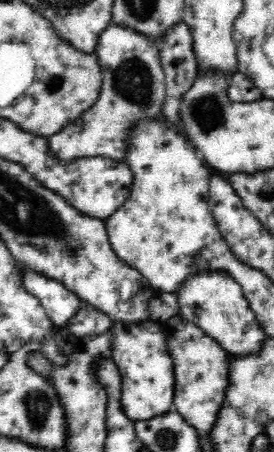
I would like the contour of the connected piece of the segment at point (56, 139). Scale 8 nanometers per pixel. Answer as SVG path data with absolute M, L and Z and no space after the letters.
M111 23L97 37L95 53L102 68L102 87L96 103L86 109L78 119L49 139L50 149L60 159L104 156L124 160L126 134L138 121L152 120L163 111L166 99L165 71L161 64L158 40Z

